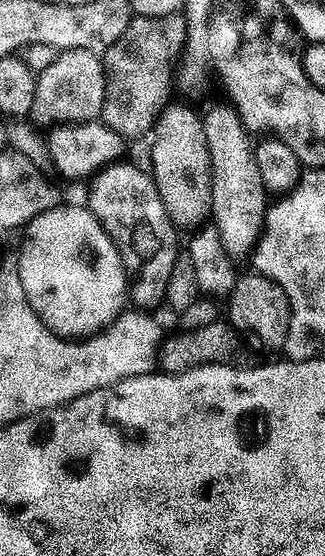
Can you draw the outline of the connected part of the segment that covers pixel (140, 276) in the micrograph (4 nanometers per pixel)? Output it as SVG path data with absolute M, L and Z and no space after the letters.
M117 160L112 163L111 166L105 166L91 179L90 185L92 185L92 191L88 194L86 199L86 205L91 210L94 217L100 221L102 226L106 228L109 235L112 237L112 242L119 248L120 255L124 260L124 266L127 267L130 275L130 298L137 307L140 308L152 308L148 306L161 305L164 302L164 293L166 292L166 284L170 284L170 271L174 269L178 257L178 251L176 251L176 233L178 233L177 227L170 220L168 215L168 207L164 205L164 201L160 196L160 191L153 180L153 177L149 174L147 169L139 170L132 162L124 162L125 160Z

